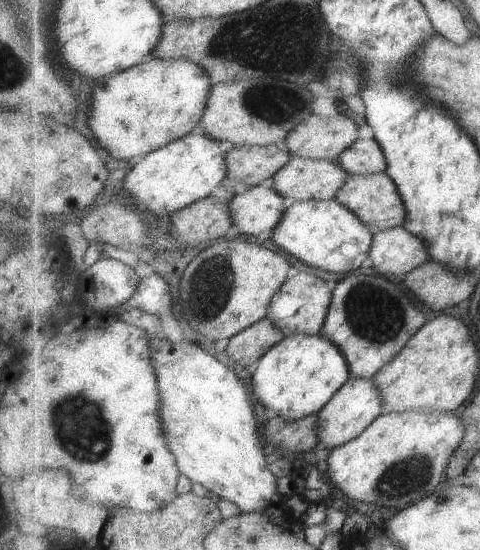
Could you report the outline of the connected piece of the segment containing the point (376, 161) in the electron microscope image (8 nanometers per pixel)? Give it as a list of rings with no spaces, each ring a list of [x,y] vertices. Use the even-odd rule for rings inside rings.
[[[358,138],[354,146],[344,150],[338,158],[340,166],[350,175],[370,175],[386,172],[388,161],[378,141]]]

